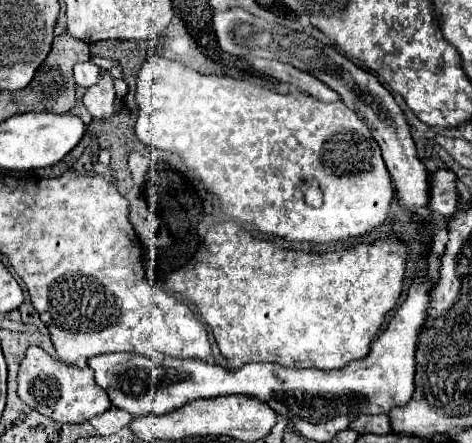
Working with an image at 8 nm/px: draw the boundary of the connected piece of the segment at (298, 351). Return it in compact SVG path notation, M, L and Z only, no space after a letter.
M227 221L211 227L193 259L158 283L163 285L163 291L175 295L197 313L208 337L213 329L212 334L229 369L239 369L245 363L279 363L297 369L341 369L369 353L369 345L379 333L385 315L395 307L401 295L403 275L405 245L397 239L375 241L373 245L359 243L353 249L341 251L303 253L285 251L271 241L251 237L249 231Z

